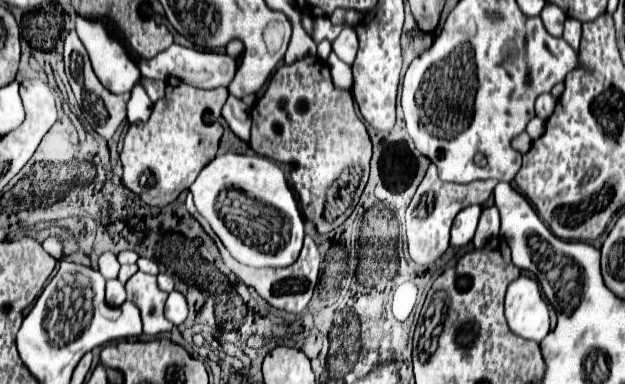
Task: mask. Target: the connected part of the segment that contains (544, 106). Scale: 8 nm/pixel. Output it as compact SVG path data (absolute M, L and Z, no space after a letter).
M541 94L537 100L535 100L535 114L541 118L541 120L547 120L555 108L555 98L551 94Z

